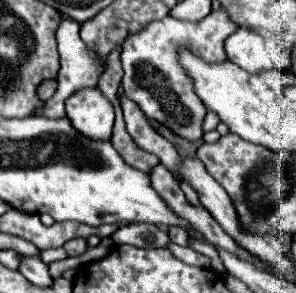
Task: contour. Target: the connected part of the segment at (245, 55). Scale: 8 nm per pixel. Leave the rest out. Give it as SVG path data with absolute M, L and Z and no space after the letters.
M237 29L227 41L225 51L229 61L239 65L249 73L261 73L273 69L273 61L265 49L263 39L247 29Z

